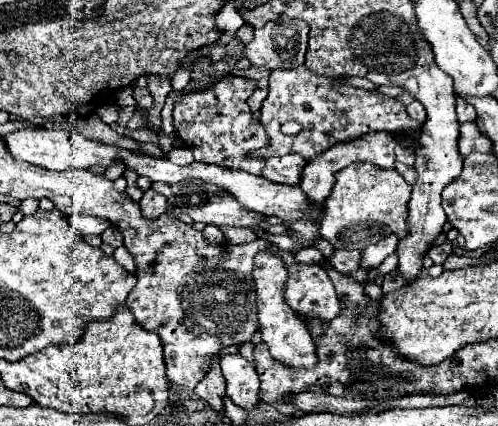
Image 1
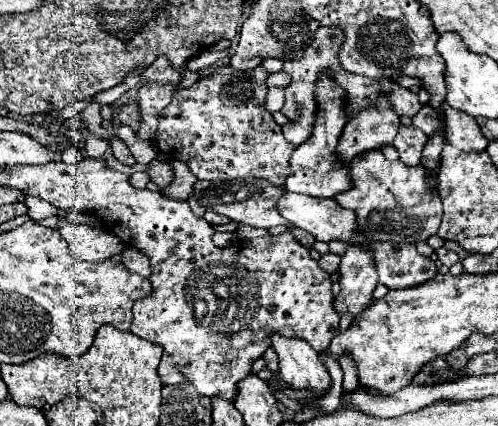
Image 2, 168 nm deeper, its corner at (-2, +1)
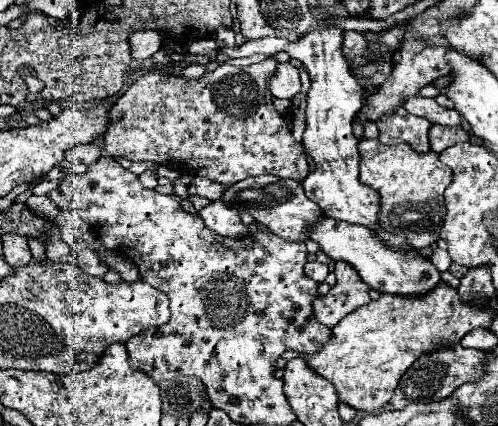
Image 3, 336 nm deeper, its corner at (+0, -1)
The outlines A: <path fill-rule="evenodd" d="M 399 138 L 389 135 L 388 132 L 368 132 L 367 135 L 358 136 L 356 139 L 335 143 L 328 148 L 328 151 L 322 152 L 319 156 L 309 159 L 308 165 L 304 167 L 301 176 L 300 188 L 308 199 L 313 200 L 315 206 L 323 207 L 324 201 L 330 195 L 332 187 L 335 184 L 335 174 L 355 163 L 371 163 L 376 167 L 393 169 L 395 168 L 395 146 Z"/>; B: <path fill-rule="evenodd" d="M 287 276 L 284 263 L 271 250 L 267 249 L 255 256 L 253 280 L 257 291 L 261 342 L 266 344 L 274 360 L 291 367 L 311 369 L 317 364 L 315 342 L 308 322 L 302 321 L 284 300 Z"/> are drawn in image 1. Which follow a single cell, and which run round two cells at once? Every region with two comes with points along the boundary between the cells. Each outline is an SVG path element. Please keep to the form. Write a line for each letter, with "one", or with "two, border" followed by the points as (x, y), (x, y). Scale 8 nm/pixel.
A: one
B: one

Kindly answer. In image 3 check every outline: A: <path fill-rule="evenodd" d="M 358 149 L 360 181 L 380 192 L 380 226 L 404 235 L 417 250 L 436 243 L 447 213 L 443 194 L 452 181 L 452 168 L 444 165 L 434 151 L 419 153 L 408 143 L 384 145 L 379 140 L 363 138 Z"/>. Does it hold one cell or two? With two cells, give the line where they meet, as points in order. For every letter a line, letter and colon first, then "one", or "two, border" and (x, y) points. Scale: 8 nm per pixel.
A: one

